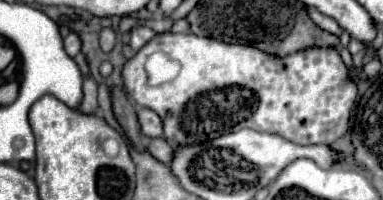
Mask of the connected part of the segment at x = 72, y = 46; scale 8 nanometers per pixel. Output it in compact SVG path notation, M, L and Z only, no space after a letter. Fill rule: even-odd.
M71 32L67 38L65 38L65 52L69 56L77 56L77 52L81 52L81 40L75 32Z

